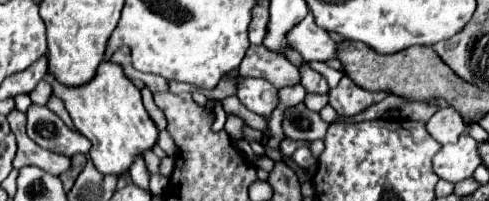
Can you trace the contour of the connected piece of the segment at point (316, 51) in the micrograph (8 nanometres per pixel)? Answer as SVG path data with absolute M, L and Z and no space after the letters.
M315 19L299 21L289 33L287 43L297 49L305 61L327 61L335 59L335 39L315 25Z

